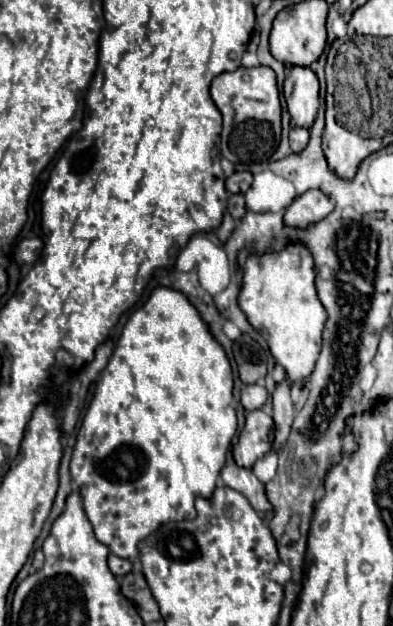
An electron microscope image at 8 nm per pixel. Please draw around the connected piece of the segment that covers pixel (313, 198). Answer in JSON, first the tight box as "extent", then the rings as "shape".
{"extent":[283,190,333,230],"shape":[[[307,190],[305,194],[297,196],[293,204],[287,208],[283,222],[285,226],[297,228],[297,230],[307,230],[309,226],[321,222],[333,212],[333,204],[329,198],[319,192],[319,190]]]}

